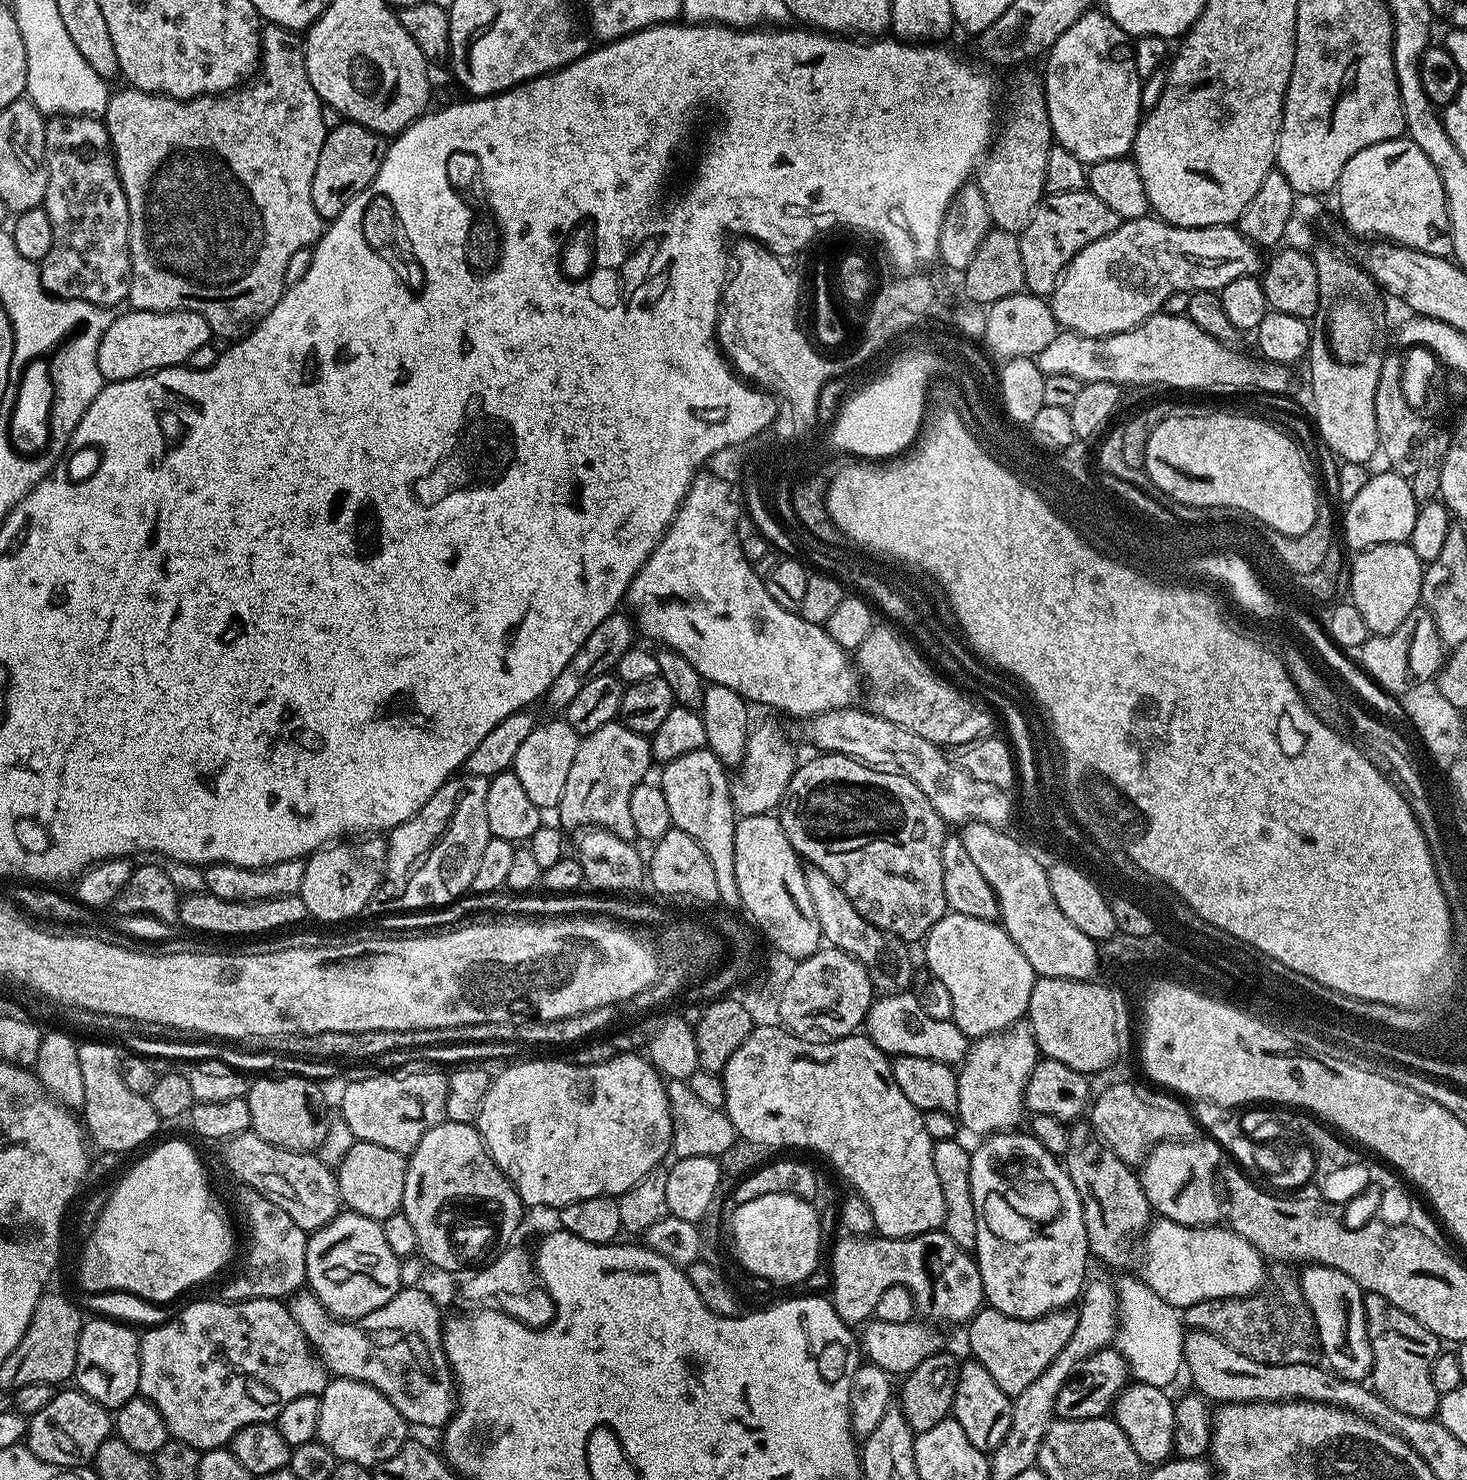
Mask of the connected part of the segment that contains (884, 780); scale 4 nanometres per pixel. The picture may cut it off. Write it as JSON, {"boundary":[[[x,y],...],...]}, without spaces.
{"boundary":[[[836,752],[816,754],[813,760],[808,760],[805,764],[803,761],[797,767],[788,783],[788,791],[784,794],[778,815],[782,830],[786,834],[786,838],[790,838],[790,846],[794,846],[801,861],[818,866],[818,870],[823,870],[829,878],[834,878],[834,882],[842,890],[842,894],[846,894],[846,898],[850,898],[850,902],[854,902],[854,910],[858,910],[858,914],[862,914],[862,918],[866,918],[889,936],[896,936],[905,942],[923,941],[929,930],[949,911],[946,890],[942,882],[942,846],[946,839],[946,825],[944,819],[936,813],[934,806],[926,798],[926,794],[922,794],[922,790],[918,790],[918,786],[910,778],[906,778],[902,774],[890,774],[883,768],[872,768],[869,764],[859,764],[857,760],[852,760],[848,756],[839,756]]]}

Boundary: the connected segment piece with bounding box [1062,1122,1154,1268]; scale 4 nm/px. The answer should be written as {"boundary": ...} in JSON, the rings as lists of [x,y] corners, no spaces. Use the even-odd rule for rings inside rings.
{"boundary":[[[1076,1122],[1069,1127],[1068,1153],[1062,1163],[1082,1202],[1089,1253],[1112,1268],[1122,1267],[1132,1252],[1131,1240],[1147,1229],[1154,1216],[1137,1173],[1104,1147],[1088,1122]]]}

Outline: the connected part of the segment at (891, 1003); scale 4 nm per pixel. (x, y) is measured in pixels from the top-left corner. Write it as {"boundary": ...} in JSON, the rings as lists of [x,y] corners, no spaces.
{"boundary":[[[909,990],[889,996],[877,995],[868,1011],[866,1021],[868,1039],[889,1058],[913,1056],[930,1058],[934,1062],[953,1066],[959,1065],[969,1050],[970,1038],[962,1034],[962,1030],[958,1030],[958,1026],[950,1018],[939,1020],[938,1017],[931,1016],[920,1005],[920,1000],[914,993],[915,991]]]}

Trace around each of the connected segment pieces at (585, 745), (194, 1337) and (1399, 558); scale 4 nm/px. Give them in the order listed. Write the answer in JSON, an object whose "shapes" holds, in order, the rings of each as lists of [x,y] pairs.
{"shapes":[[[[613,722],[589,736],[581,736],[578,754],[574,754],[570,775],[566,778],[566,790],[562,790],[559,827],[564,830],[585,826],[605,828],[618,838],[635,841],[637,834],[630,818],[630,794],[634,786],[645,783],[647,776],[644,775],[653,764],[649,737],[630,730],[625,724]]],[[[223,1298],[217,1300],[196,1300],[193,1304],[184,1304],[180,1312],[164,1324],[149,1327],[140,1336],[140,1390],[139,1395],[143,1396],[162,1414],[162,1418],[168,1427],[169,1437],[173,1440],[186,1442],[186,1446],[194,1446],[201,1450],[210,1448],[223,1448],[231,1441],[232,1436],[238,1430],[242,1430],[251,1424],[267,1424],[275,1421],[276,1415],[286,1406],[286,1402],[294,1402],[294,1398],[303,1396],[320,1397],[326,1390],[330,1373],[320,1361],[312,1343],[306,1334],[294,1322],[294,1318],[288,1313],[288,1304],[280,1300],[267,1300],[258,1298],[257,1300],[237,1300],[229,1302]]],[[[1408,543],[1379,544],[1355,553],[1352,560],[1352,596],[1350,603],[1358,606],[1369,633],[1390,635],[1399,629],[1406,616],[1420,604],[1425,565]]]]}

